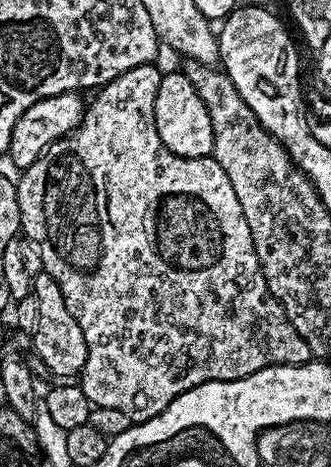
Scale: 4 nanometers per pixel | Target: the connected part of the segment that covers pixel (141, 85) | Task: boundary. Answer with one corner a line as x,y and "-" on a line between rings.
144,63
135,69
127,69
127,73
119,73
119,77
115,77
94,94
97,96
93,100
91,98
88,100
85,114
82,115
76,131
71,135
66,135
63,139
56,139
37,158
35,165
31,165
25,171
20,172
19,178
16,180
17,200
19,201
19,213
21,214
21,231
23,232
24,238
39,252
44,274
52,277
59,285
59,289
63,293
63,301
67,305
71,317
75,317
75,321
79,321
79,329
83,329
83,341
87,341
87,361
85,362
85,368
81,370
79,376
79,386
83,389
83,393
89,398
90,404
93,407
119,409
121,412
127,413
127,417
131,421
150,419
159,413
163,413
163,409
167,409
167,405
171,405
171,401
175,401
175,397
179,397
184,391
190,391
191,388
198,387
204,383
227,381
228,379
242,379
264,367
284,367
286,365
300,367
301,364
308,363
314,358
311,349
307,345
307,341
303,341
303,337
299,337
295,325
291,325
291,321
287,317
283,305
273,296
271,289
267,285
267,281
263,277
261,266
259,265
259,257
255,253
251,229
247,225
247,217
243,217
243,205
239,205
239,197
235,197
235,189
231,189
231,180
227,178
227,173
223,173
223,165
219,165
219,161
215,161
211,157
203,159
179,157
175,153
171,153
163,145
163,141
159,137
159,129
155,129
155,113
153,112
155,93
159,93
162,74
162,68
157,68
157,65
153,63

